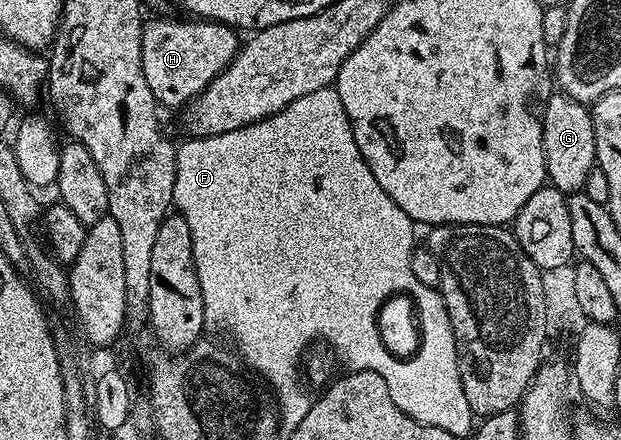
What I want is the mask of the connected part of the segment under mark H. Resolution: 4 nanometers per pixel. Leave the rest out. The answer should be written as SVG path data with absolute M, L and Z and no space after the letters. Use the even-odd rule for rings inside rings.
M150 19L142 24L140 37L140 57L144 65L144 78L148 80L148 89L152 89L155 104L166 107L185 108L191 99L202 94L202 90L233 61L240 50L239 32L225 23L213 21L190 21L181 23L178 19Z

